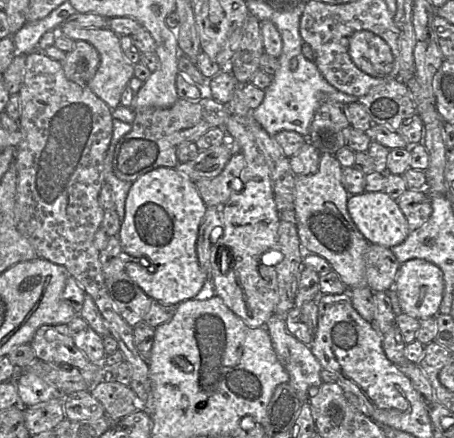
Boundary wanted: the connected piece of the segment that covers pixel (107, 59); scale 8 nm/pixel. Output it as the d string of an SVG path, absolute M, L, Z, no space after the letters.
M63 24L55 30L60 31L74 41L84 40L95 47L100 55L100 63L95 75L87 85L110 109L113 110L119 106L122 92L134 76L134 64L124 55L120 44L120 36L110 28L79 28Z

